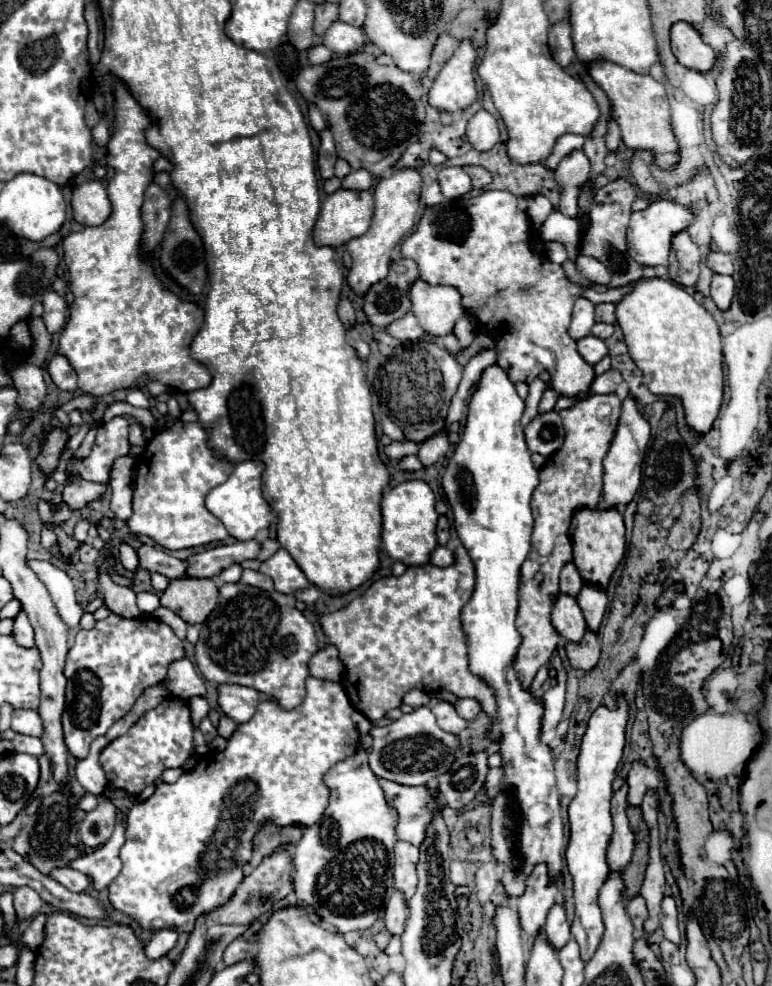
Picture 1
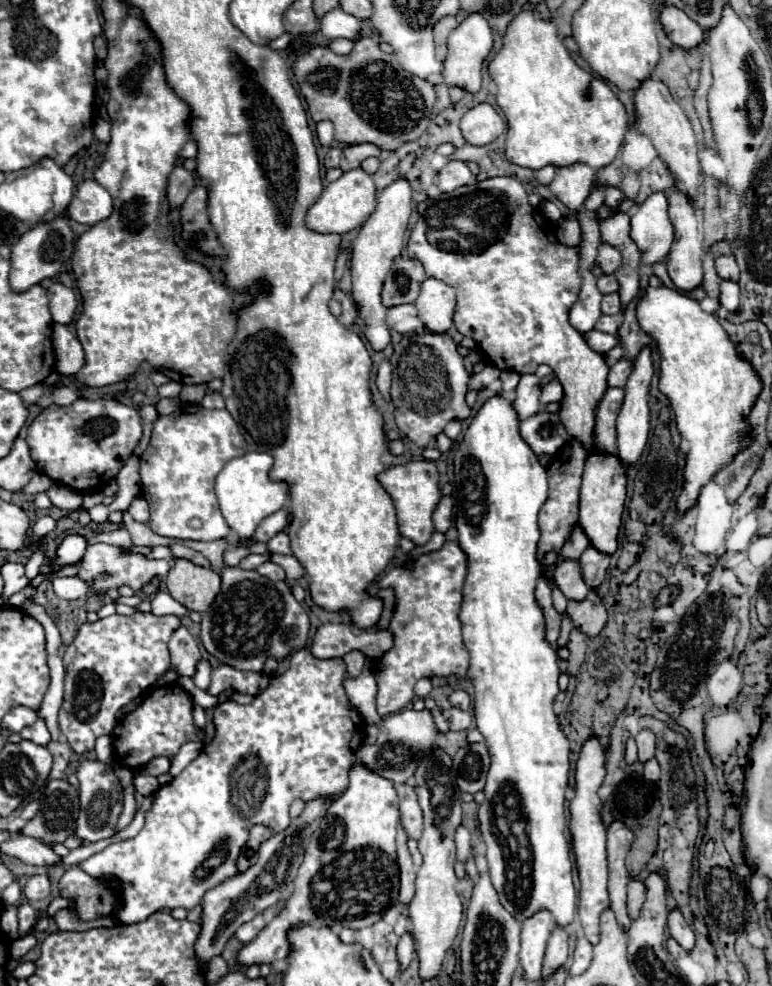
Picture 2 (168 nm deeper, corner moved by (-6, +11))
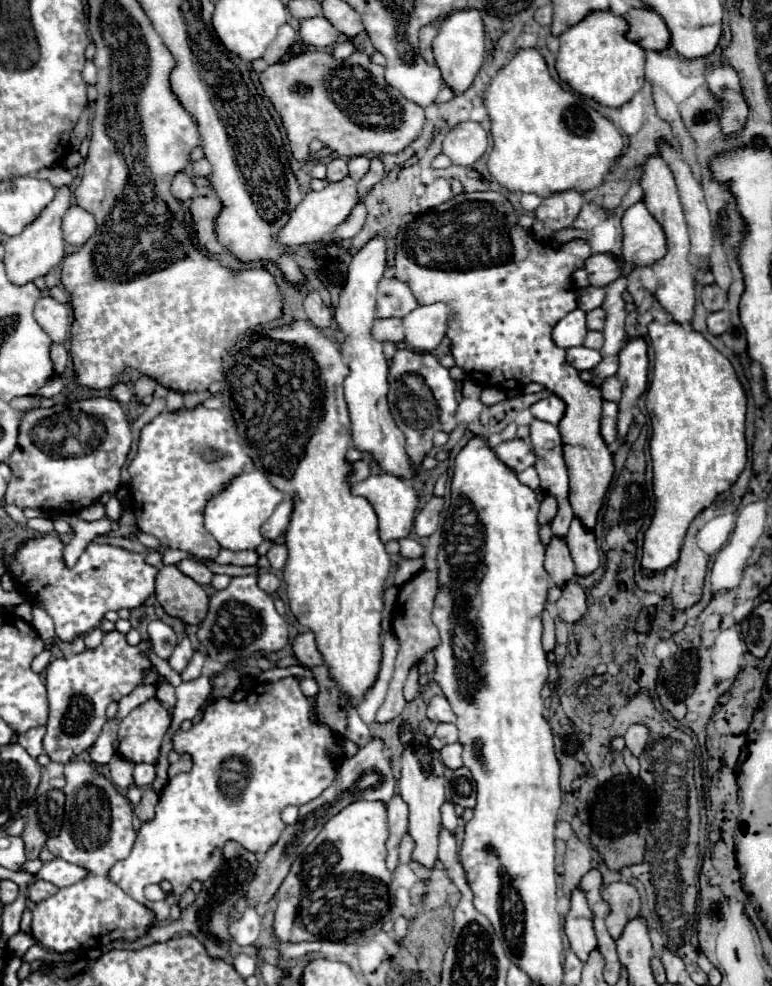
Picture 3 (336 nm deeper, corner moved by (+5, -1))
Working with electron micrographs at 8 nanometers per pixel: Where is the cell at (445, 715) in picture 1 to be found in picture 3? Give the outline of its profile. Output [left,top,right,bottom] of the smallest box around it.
[435,724,457,744]

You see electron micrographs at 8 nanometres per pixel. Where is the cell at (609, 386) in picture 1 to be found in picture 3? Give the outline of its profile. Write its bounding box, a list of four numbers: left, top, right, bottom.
[601,376,621,402]

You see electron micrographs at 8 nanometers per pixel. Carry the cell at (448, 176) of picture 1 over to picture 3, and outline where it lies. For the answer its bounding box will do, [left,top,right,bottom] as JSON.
[419,178,453,212]

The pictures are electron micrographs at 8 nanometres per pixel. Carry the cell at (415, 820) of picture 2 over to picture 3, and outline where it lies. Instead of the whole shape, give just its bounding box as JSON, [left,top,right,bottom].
[399,834,415,864]

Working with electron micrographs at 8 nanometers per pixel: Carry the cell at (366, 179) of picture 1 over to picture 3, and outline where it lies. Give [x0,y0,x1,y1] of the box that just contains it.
[349,156,369,182]

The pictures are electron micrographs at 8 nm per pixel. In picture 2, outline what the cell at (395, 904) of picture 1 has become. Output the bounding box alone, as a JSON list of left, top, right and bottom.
[398,826,416,904]

